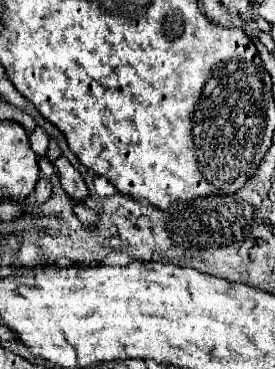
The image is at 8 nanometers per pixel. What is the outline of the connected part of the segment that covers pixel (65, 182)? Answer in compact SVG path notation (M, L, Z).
M62 155L58 157L54 163L54 169L60 177L60 185L62 189L72 197L72 201L84 201L88 197L88 189L86 189L86 183L84 179L80 177L80 173L70 165L70 161Z

